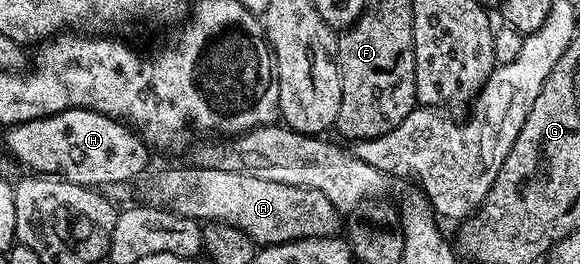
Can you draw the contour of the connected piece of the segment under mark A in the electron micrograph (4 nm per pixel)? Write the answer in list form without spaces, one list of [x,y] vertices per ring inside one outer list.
[[[184,167],[169,168],[154,178],[152,203],[156,207],[198,222],[230,224],[248,234],[257,246],[327,238],[342,231],[342,213],[319,190],[266,182],[235,170]]]

